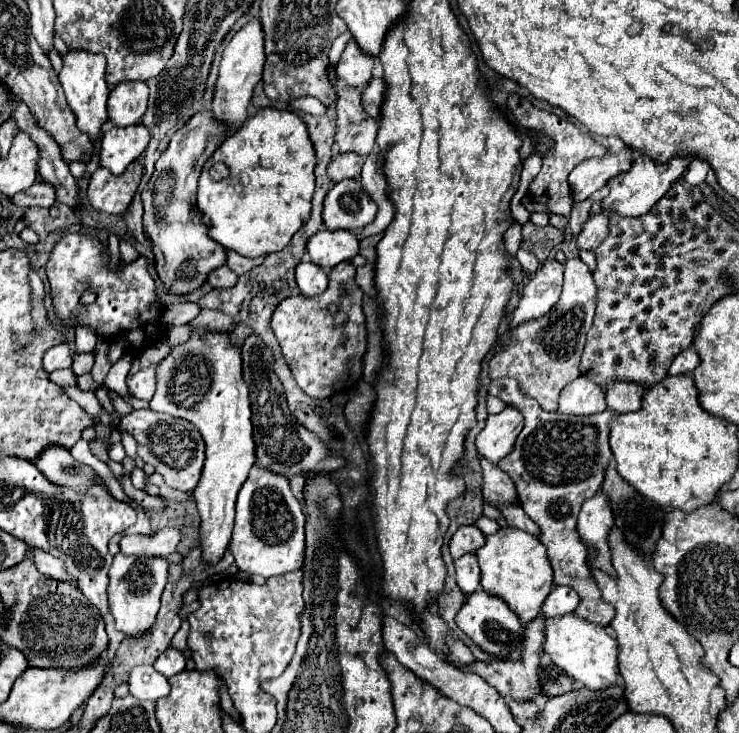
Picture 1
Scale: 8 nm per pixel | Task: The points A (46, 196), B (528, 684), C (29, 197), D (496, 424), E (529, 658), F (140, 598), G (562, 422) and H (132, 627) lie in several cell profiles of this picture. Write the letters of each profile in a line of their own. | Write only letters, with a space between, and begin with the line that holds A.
A C
B E
D
F H
G

